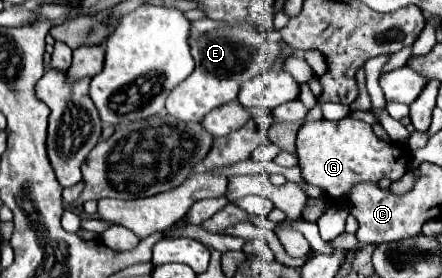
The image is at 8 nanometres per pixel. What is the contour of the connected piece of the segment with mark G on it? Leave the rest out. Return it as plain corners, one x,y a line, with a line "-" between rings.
351,116
339,122
305,122
297,134
297,158
303,180
323,188
329,198
341,204
347,202
353,182
379,182
385,176
389,176
389,180
399,180
409,166
407,148
377,138
367,122

